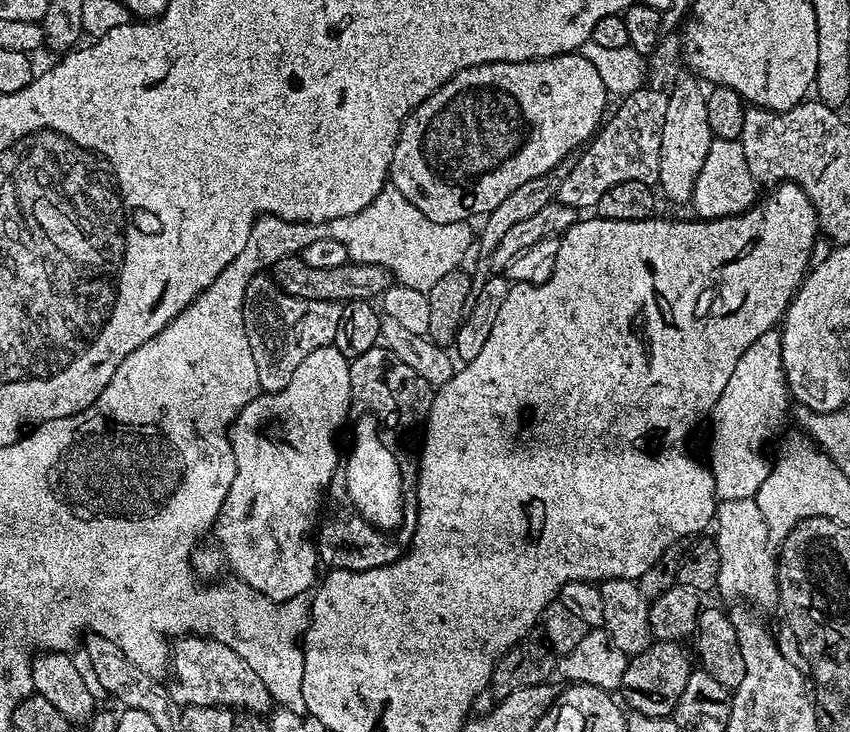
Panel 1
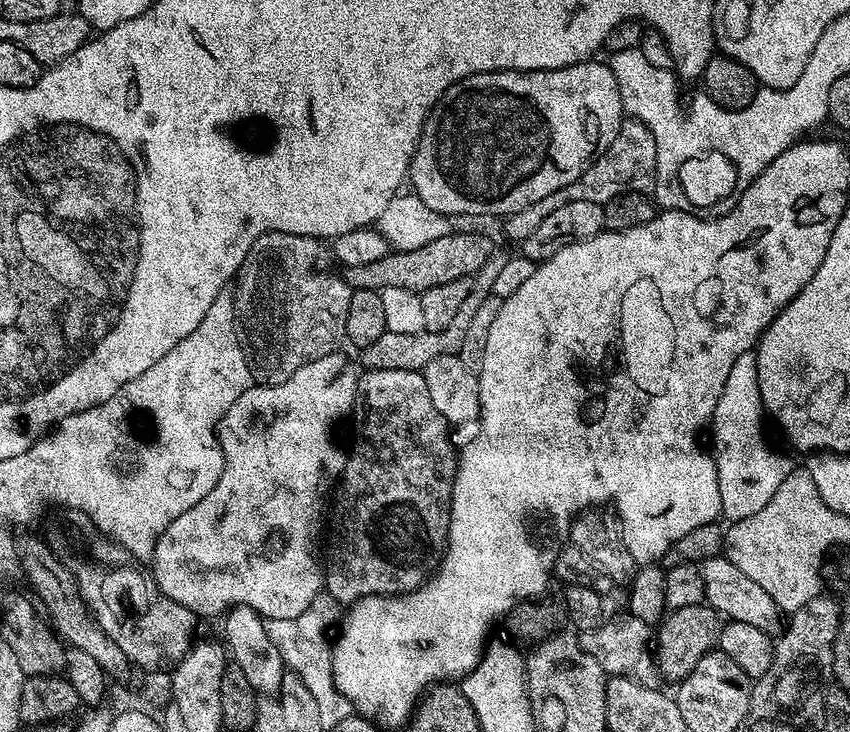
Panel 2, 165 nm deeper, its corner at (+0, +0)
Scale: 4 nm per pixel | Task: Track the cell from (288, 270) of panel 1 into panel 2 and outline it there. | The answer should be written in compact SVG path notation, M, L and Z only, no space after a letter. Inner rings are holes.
M447 232L434 242L426 242L426 246L418 246L418 250L398 252L390 250L378 262L370 262L366 266L350 266L344 268L342 275L353 290L374 290L380 293L390 286L399 286L402 290L414 290L422 293L430 290L430 286L443 286L445 282L454 282L454 278L473 276L480 266L494 251L494 245L480 232Z

